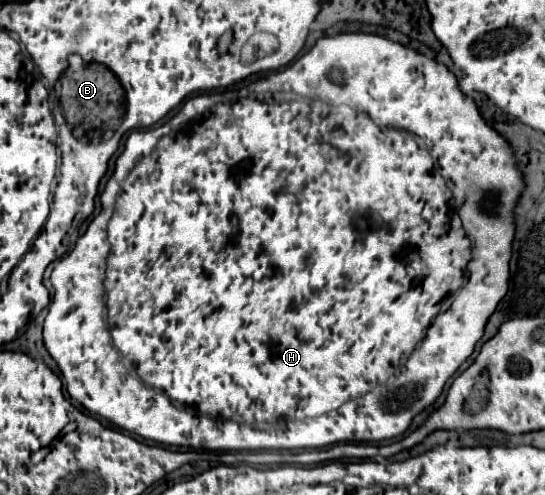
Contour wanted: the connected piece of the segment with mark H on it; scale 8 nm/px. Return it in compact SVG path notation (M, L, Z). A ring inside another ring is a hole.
M350 33L322 37L306 55L292 61L288 67L266 74L240 89L194 95L186 100L180 113L176 113L176 117L164 127L134 131L128 135L124 151L116 159L116 171L106 183L104 193L100 195L100 215L90 221L86 233L76 241L74 249L56 263L50 275L54 299L48 307L48 315L44 321L44 345L58 363L63 387L71 399L80 403L92 415L104 417L110 423L130 433L136 433L146 441L206 451L256 451L318 449L334 443L366 443L392 439L406 431L416 413L436 401L436 397L442 393L444 383L472 355L474 345L484 333L488 317L506 295L510 279L508 261L514 239L514 205L522 189L524 181L520 171L516 169L516 161L508 143L504 143L502 135L498 135L492 127L484 123L474 101L460 91L456 77L444 65L378 35ZM335 107L342 107L343 114L347 114L347 109L354 113L366 113L382 131L390 129L400 133L388 133L384 135L384 139L364 139L364 123L348 123L348 115L332 115ZM385 121L386 125L387 121L396 121L399 124L396 127L400 129L381 127L381 123ZM406 131L422 137L426 147L420 147L418 141L412 139L412 135L408 135ZM450 189L460 191L460 197L454 199L452 195L456 193ZM486 191L500 193L500 205L492 215L482 215L478 209L478 201L484 197ZM466 265L468 283L464 283ZM104 287L108 299L108 323L104 323ZM458 289L460 295L456 295L452 307L440 313L440 301L446 301L448 295L456 293ZM112 341L126 359L130 355L136 355L136 347L144 347L144 355L148 355L148 359L140 359L140 363L132 367L132 363L126 363L116 347L112 347Z

